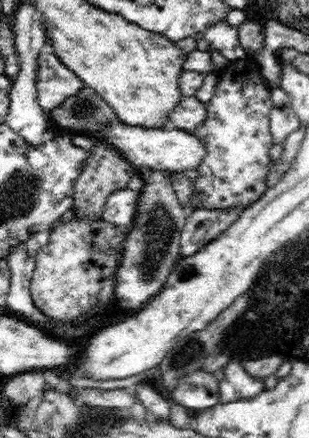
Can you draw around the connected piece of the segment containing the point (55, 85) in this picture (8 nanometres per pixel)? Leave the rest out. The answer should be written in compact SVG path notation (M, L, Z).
M48 48L38 55L38 67L36 77L37 101L49 111L60 105L66 97L77 94L84 86L83 81L68 67L60 62L60 59Z

